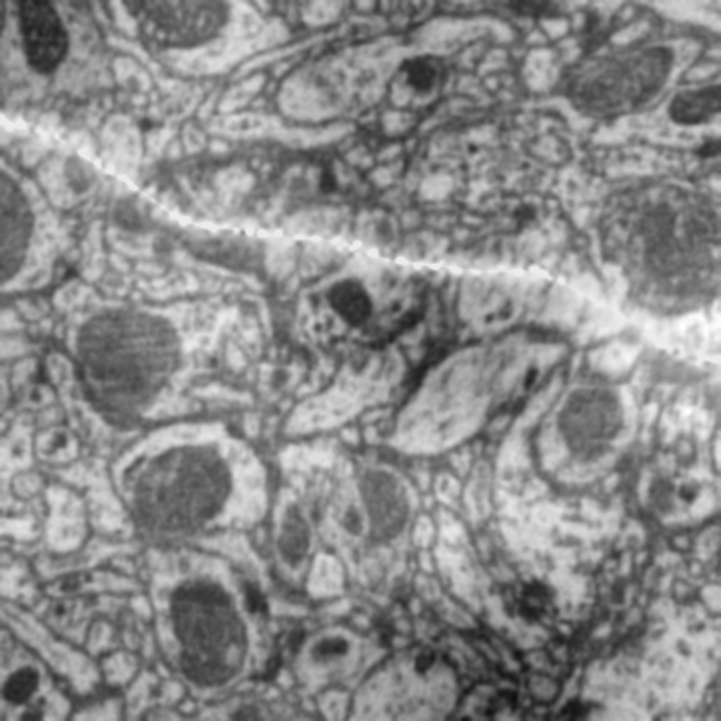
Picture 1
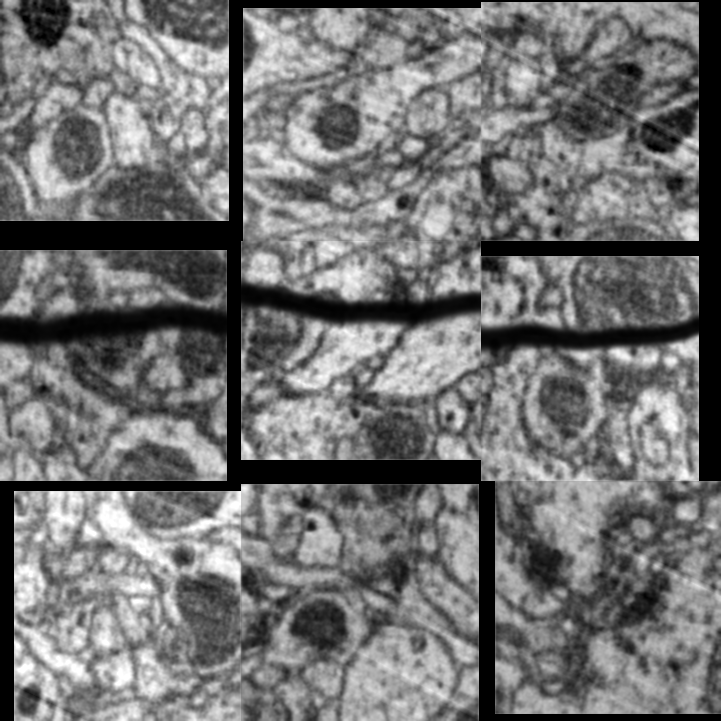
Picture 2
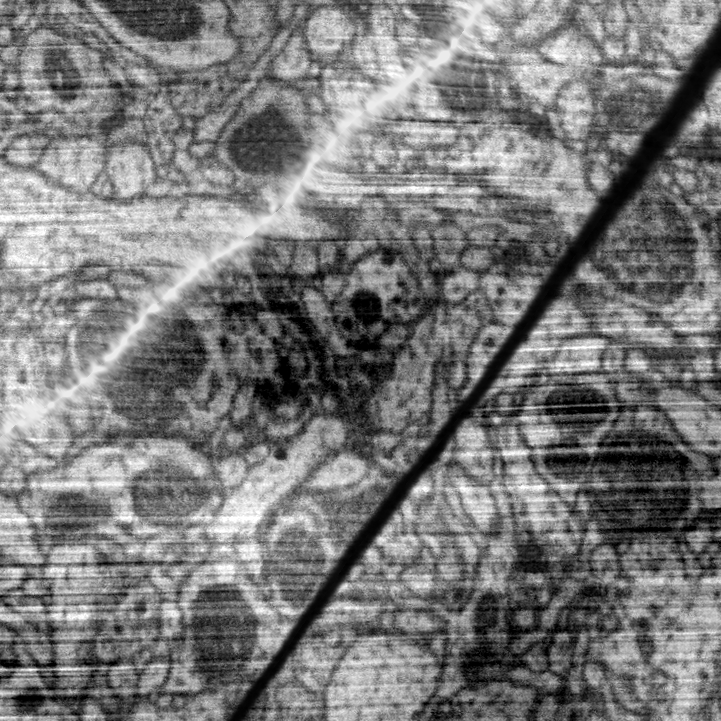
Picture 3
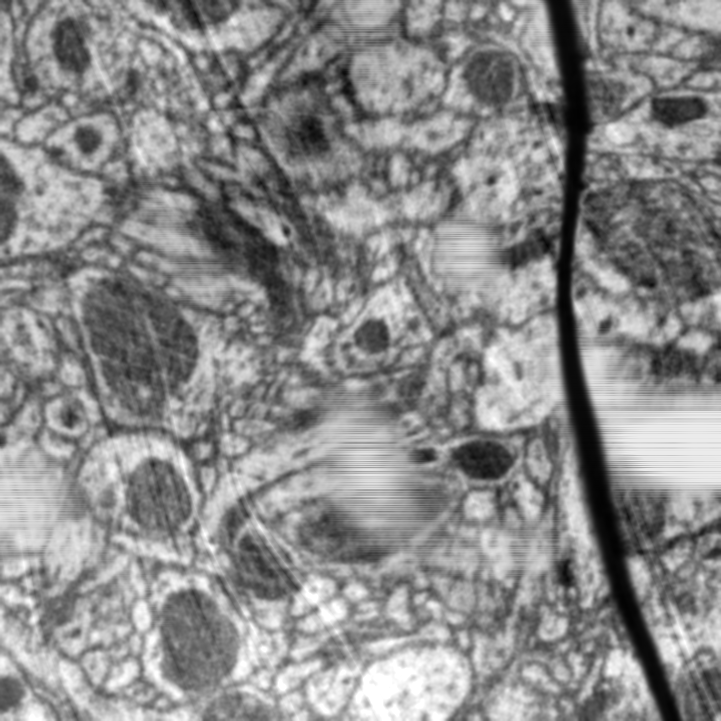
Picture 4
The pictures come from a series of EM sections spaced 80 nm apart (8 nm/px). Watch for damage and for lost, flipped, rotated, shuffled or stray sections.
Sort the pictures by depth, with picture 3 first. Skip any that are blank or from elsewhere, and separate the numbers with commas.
3, 4, 1, 2

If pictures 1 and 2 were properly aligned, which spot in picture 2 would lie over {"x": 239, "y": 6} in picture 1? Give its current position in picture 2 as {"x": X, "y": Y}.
{"x": 255, "y": 30}

